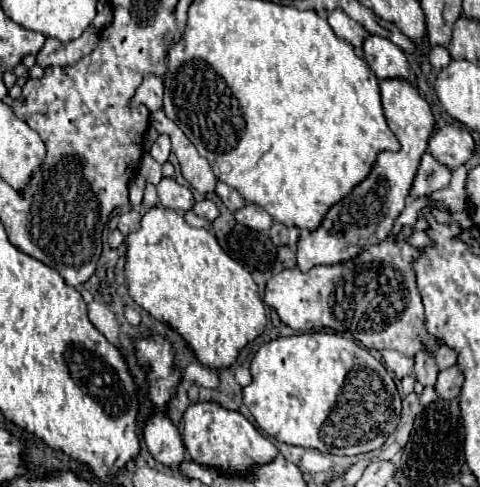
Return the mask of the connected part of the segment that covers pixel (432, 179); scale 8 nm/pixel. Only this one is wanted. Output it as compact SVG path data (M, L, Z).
M425 151L425 155L421 157L421 163L419 163L419 169L417 169L417 175L413 179L409 195L421 197L421 195L429 195L433 191L445 189L451 181L451 175L453 175L453 171L447 165L439 163L429 151Z

